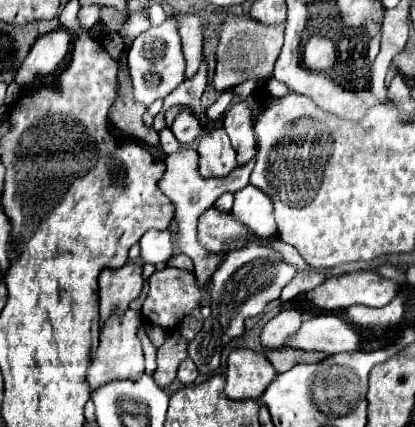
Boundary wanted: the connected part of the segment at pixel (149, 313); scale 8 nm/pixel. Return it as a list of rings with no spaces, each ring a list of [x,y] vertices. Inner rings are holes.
[[[164,268],[150,276],[150,292],[142,306],[142,314],[148,322],[162,326],[164,330],[172,330],[182,322],[186,314],[190,314],[200,304],[204,294],[206,294],[206,288],[200,288],[196,284],[196,276],[192,272],[178,270],[178,268]]]

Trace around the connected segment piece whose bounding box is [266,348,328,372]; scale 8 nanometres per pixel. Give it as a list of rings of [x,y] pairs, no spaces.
[[[266,350],[266,358],[272,362],[272,366],[276,368],[276,372],[284,372],[290,370],[292,366],[300,364],[300,362],[320,362],[324,358],[328,358],[328,354],[324,352],[302,352],[302,350]]]

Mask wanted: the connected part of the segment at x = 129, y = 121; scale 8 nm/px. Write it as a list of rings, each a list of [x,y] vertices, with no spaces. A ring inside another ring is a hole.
[[[122,58],[120,68],[118,68],[118,96],[108,112],[108,118],[126,136],[130,136],[146,146],[158,146],[160,144],[158,132],[154,128],[144,126],[144,122],[142,122],[144,112],[146,112],[146,106],[134,102],[134,98],[132,98],[132,84],[130,84],[128,68],[126,68],[126,58]]]

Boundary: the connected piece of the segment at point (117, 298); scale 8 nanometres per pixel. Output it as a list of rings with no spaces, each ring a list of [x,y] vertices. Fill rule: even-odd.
[[[128,260],[124,268],[116,268],[116,270],[104,268],[104,270],[100,272],[100,280],[98,280],[98,282],[100,282],[100,318],[102,318],[100,324],[104,324],[104,320],[106,320],[114,310],[116,310],[118,314],[122,314],[122,312],[128,308],[128,304],[130,304],[134,298],[140,296],[142,284],[144,284],[142,264],[140,264],[140,262],[134,262],[134,260]]]

